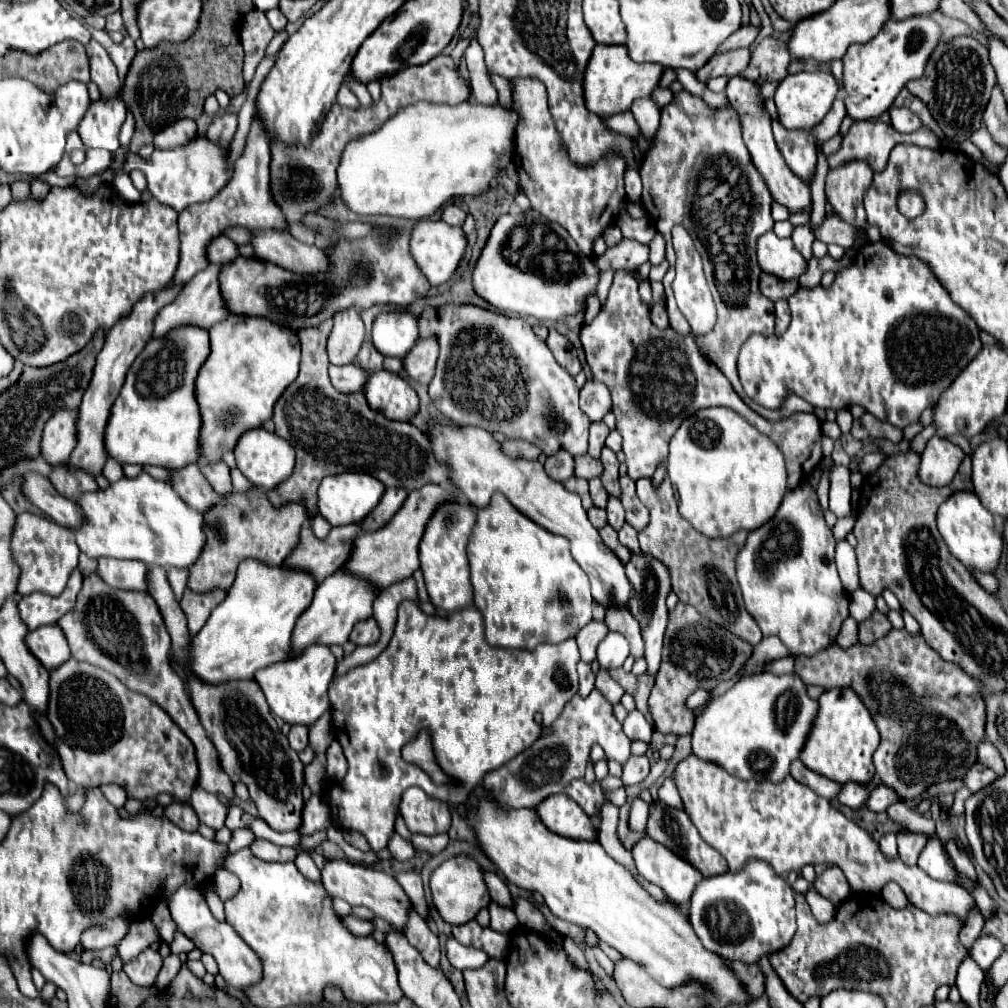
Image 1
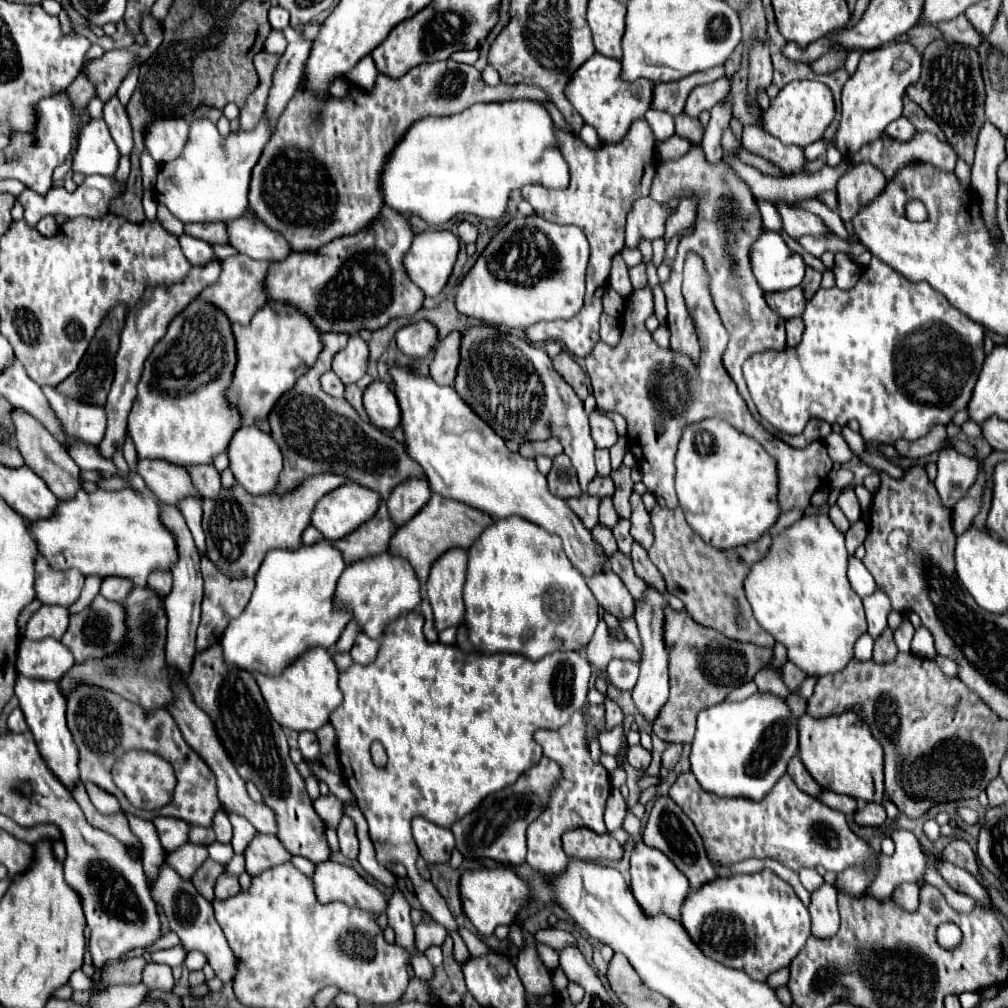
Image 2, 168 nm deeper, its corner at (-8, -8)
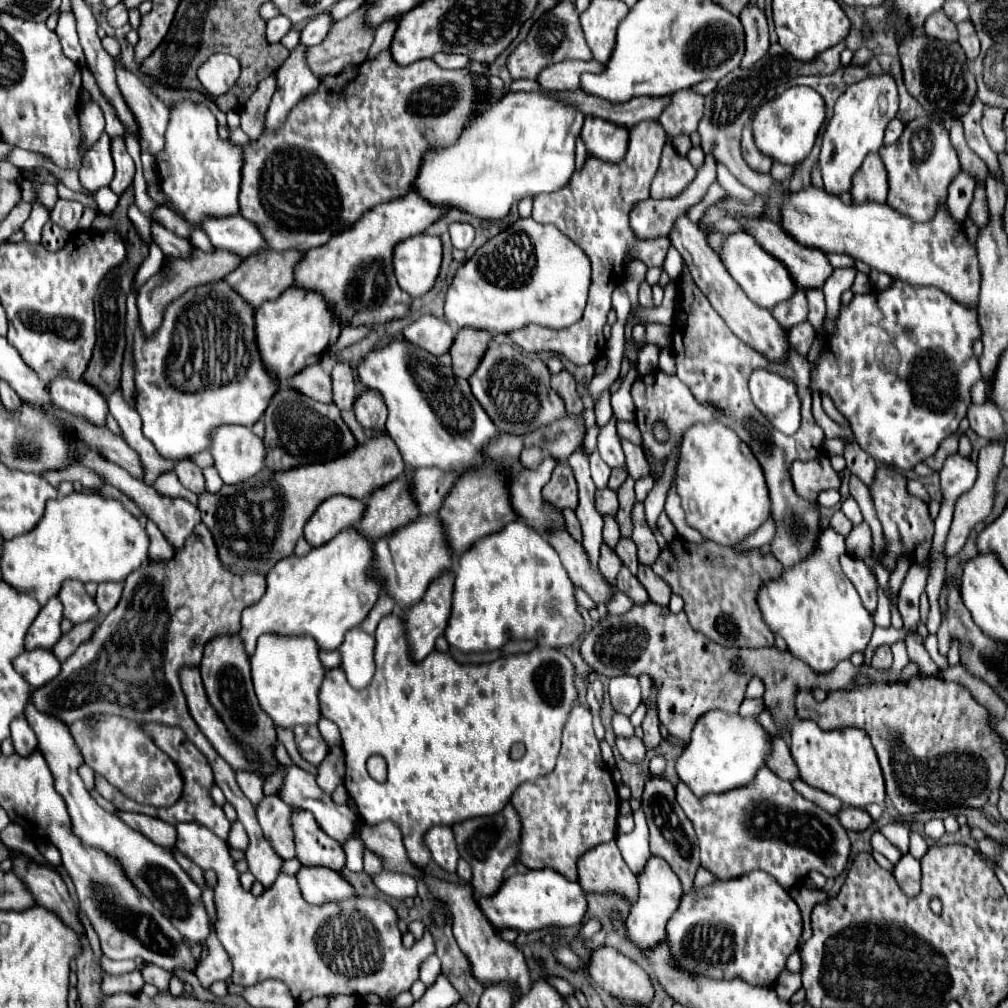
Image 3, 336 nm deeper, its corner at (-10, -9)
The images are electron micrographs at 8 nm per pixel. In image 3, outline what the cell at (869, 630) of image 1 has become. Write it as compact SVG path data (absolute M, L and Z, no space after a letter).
M881 645L881 647L877 647L875 653L873 653L873 659L871 659L871 667L883 671L883 669L889 669L891 663L893 663L891 647L889 647L889 645Z

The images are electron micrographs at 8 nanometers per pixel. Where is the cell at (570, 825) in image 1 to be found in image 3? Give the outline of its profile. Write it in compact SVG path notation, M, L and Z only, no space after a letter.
M615 841L591 849L579 865L579 883L587 893L615 893L635 903L637 899L637 877L625 865Z

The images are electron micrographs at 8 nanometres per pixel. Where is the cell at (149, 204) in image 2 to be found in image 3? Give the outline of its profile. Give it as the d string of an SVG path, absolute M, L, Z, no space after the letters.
M151 238L151 245L149 247L149 254L147 258L143 261L137 273L134 277L135 289L138 291L139 287L147 281L151 276L157 273L163 263L164 255L161 249L155 245L155 242Z

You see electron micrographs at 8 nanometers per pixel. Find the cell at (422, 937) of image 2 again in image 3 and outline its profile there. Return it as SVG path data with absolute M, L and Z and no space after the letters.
M181 823L181 825L177 825L177 843L175 843L175 847L177 847L185 857L189 857L193 863L197 863L201 869L213 869L213 871L217 873L219 883L217 883L217 887L215 887L215 905L217 905L217 925L215 925L215 927L217 927L217 937L219 937L219 941L223 943L225 951L229 953L229 957L231 957L231 961L233 961L233 975L231 975L231 979L233 979L233 983L237 983L237 985L249 987L249 985L261 983L261 981L265 981L265 979L271 977L271 979L283 981L283 983L289 987L289 991L291 991L291 995L295 997L297 1003L305 1003L305 1001L309 1001L311 997L321 997L321 995L333 997L333 995L365 995L365 993L375 993L375 995L379 995L379 997L383 997L383 999L395 999L399 993L409 991L409 987L419 979L419 965L421 965L421 961L423 961L427 955L435 953L435 943L433 943L433 937L429 935L429 931L425 931L425 937L423 937L421 941L415 941L413 949L405 949L405 947L403 947L403 941L401 941L401 931L399 931L399 927L397 927L397 913L393 911L393 907L391 907L389 903L385 903L383 899L377 899L377 897L369 897L367 903L361 901L361 935L359 935L359 923L357 923L355 919L343 919L343 915L341 915L343 911L341 911L341 907L339 907L337 903L325 903L325 905L319 905L319 907L309 905L309 903L301 897L301 891L297 889L297 883L295 883L295 879L293 879L291 875L283 875L283 873L281 873L281 875L277 877L277 881L273 883L271 889L267 889L261 897L253 897L249 891L245 891L245 889L241 887L239 871L235 869L235 863L225 863L225 861L233 861L233 857L229 855L229 845L227 845L225 841L221 841L213 831L205 829L203 825L197 825L197 823Z

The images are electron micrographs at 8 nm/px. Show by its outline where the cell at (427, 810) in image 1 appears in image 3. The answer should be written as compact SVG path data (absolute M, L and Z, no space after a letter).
M433 827L425 835L425 843L433 855L433 861L447 873L455 873L459 851L451 827Z

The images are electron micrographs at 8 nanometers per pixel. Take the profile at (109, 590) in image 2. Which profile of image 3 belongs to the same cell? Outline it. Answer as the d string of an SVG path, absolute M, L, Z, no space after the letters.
M101 583L95 595L95 603L99 605L101 613L107 615L109 611L115 609L119 597L121 597L121 583Z

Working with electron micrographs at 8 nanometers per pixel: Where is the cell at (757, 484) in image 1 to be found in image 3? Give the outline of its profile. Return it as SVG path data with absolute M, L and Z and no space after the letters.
M719 421L695 423L681 443L681 459L677 465L677 495L681 497L681 507L685 511L687 523L697 529L705 539L719 545L735 545L759 529L769 519L769 493L765 477L757 461L749 461L741 451L741 439L729 427Z

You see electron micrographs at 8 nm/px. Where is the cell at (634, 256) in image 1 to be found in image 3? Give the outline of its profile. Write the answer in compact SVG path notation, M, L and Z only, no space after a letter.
M643 281L641 287L639 287L639 305L645 307L645 309L653 309L653 297L651 297L651 287Z

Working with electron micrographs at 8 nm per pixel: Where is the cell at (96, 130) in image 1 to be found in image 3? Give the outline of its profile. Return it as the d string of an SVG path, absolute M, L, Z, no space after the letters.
M101 135L99 141L83 155L83 167L79 171L79 181L83 189L95 193L101 187L107 187L113 179L113 159L111 159L111 139Z

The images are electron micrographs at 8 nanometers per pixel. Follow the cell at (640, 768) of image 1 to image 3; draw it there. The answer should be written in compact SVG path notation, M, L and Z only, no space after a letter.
M633 735L633 737L615 737L615 743L617 743L619 753L621 753L629 763L639 763L639 761L645 757L645 753L647 753L643 741L641 741L639 737L635 737L635 735Z

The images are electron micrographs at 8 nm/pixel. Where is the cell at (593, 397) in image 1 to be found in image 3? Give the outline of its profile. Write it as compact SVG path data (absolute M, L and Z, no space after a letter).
M615 417L601 429L599 433L599 439L597 439L597 451L601 455L601 459L611 467L611 469L627 469L625 465L625 455L623 455L623 449L621 449L621 443L619 443L619 435L617 435L617 429L615 429Z

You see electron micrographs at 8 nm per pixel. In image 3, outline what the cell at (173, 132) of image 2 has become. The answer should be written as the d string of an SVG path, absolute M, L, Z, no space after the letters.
M105 37L103 39L103 49L115 59L115 73L117 73L117 85L129 105L129 109L133 111L133 115L137 117L137 123L139 123L139 133L141 133L141 151L145 153L151 153L155 155L163 145L165 145L165 129L167 129L167 123L169 123L169 109L149 91L149 87L137 77L133 75L131 71L127 71L123 67L123 63L119 61L119 55L121 55L121 45L113 39L113 37Z

